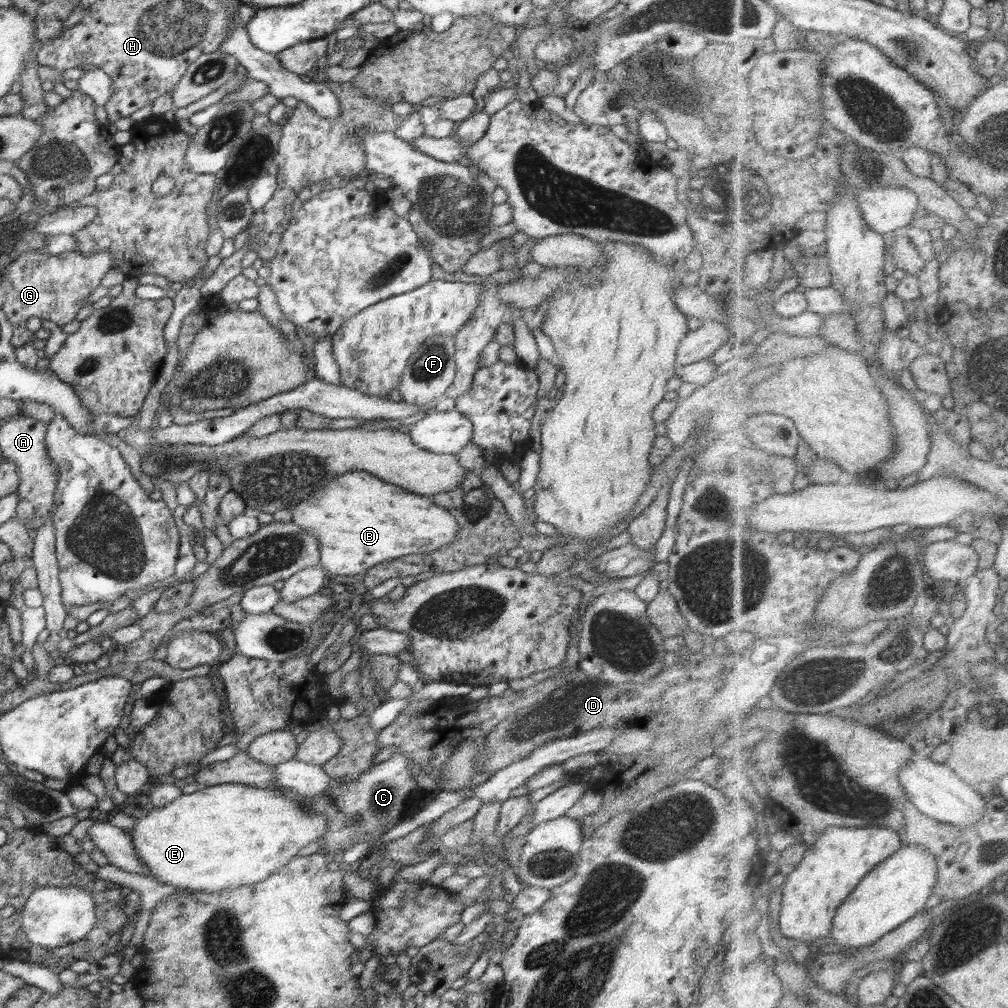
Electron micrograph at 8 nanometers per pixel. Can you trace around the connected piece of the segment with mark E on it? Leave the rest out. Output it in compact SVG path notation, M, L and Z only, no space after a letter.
M218 784L216 786L207 786L191 794L182 793L180 797L174 799L174 802L166 803L164 806L154 807L148 815L135 820L134 827L128 834L132 838L134 849L138 852L138 858L150 870L150 874L154 876L154 880L158 880L162 884L172 884L176 888L186 888L186 890L190 891L215 893L221 890L256 884L262 878L268 878L270 874L274 874L276 870L286 865L292 857L296 857L300 849L311 842L319 841L319 838L323 836L323 832L326 830L327 821L324 814L316 814L310 808L304 808L298 800L292 800L292 798L284 796L280 790L276 790L275 788L254 788L254 786L244 784Z

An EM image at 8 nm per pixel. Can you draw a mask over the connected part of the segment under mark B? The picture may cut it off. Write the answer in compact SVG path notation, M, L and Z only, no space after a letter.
M361 470L338 474L289 511L294 524L316 536L322 567L345 580L380 562L436 551L453 543L460 529L456 518L431 498L402 490Z

